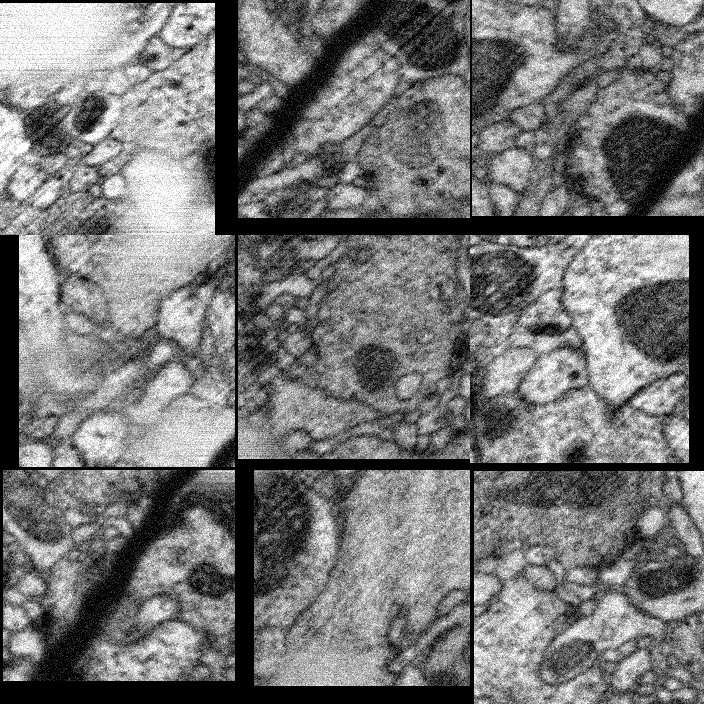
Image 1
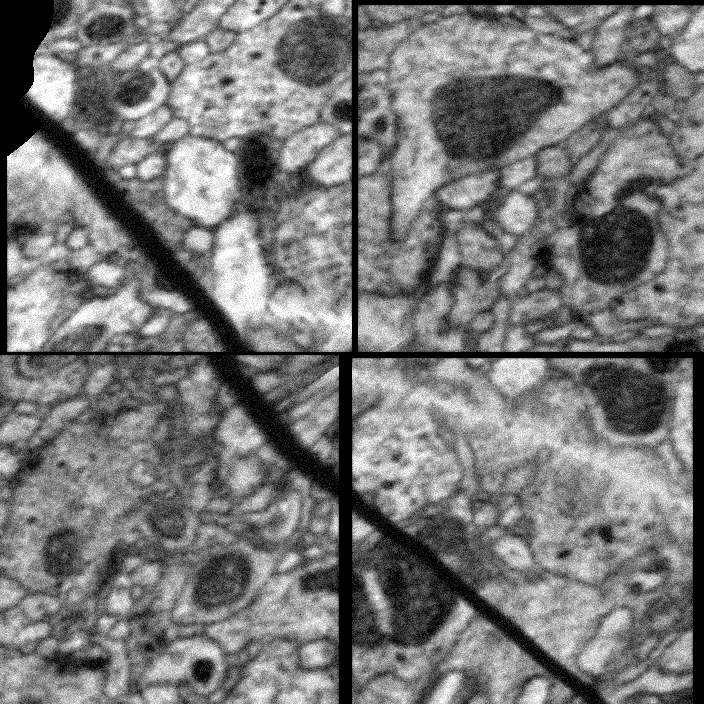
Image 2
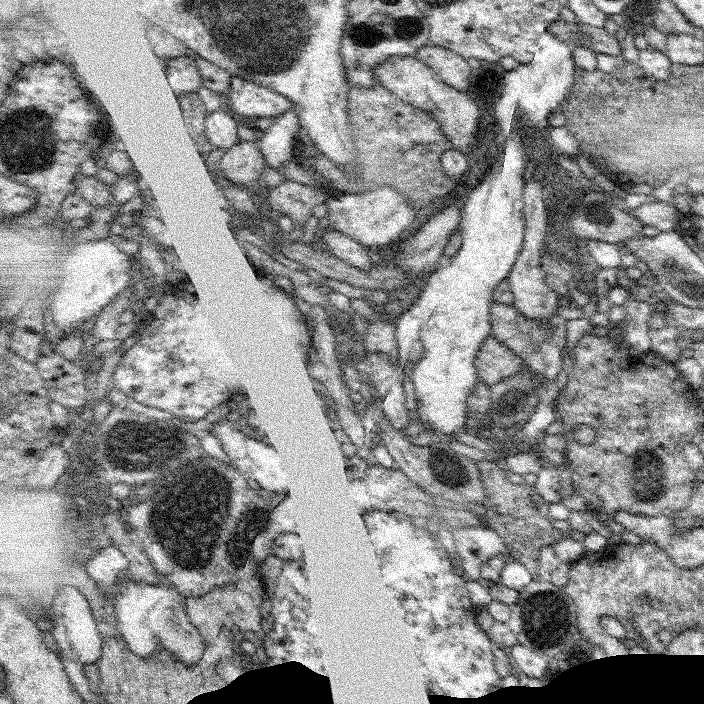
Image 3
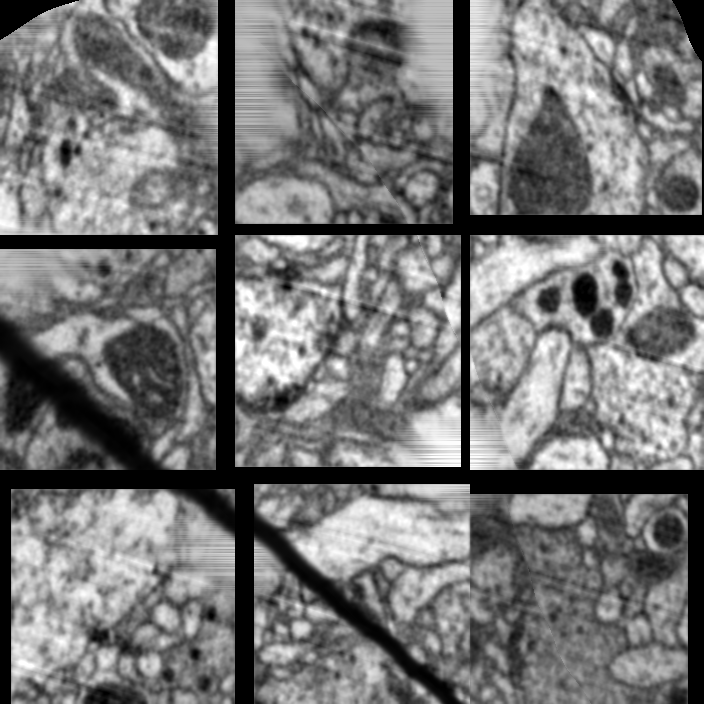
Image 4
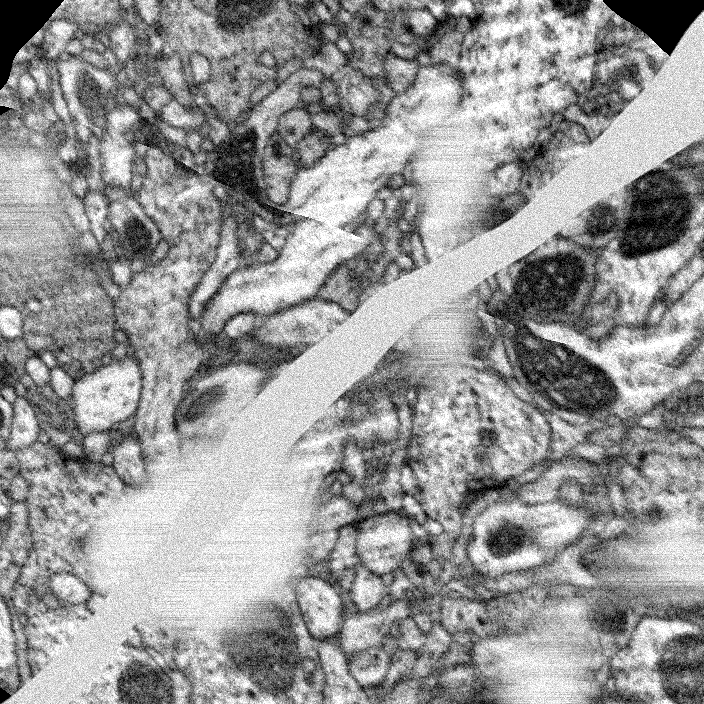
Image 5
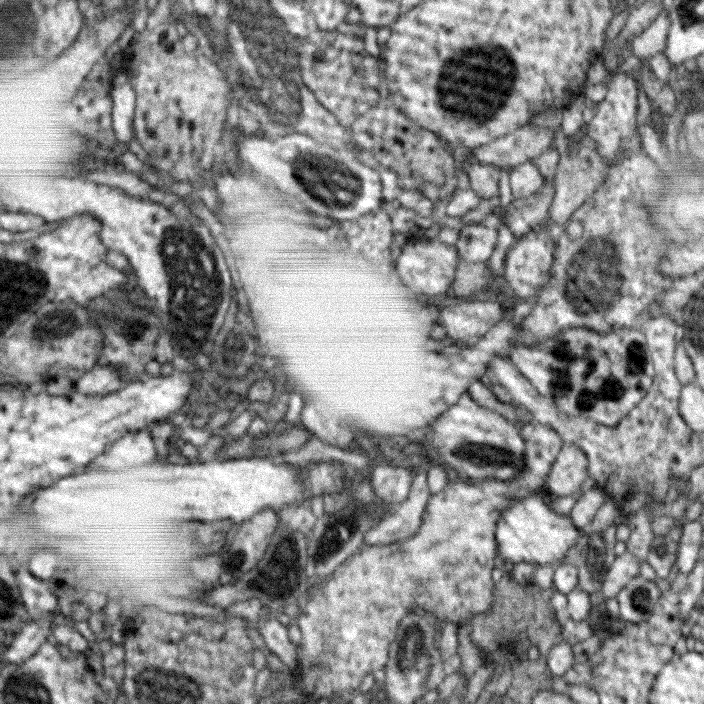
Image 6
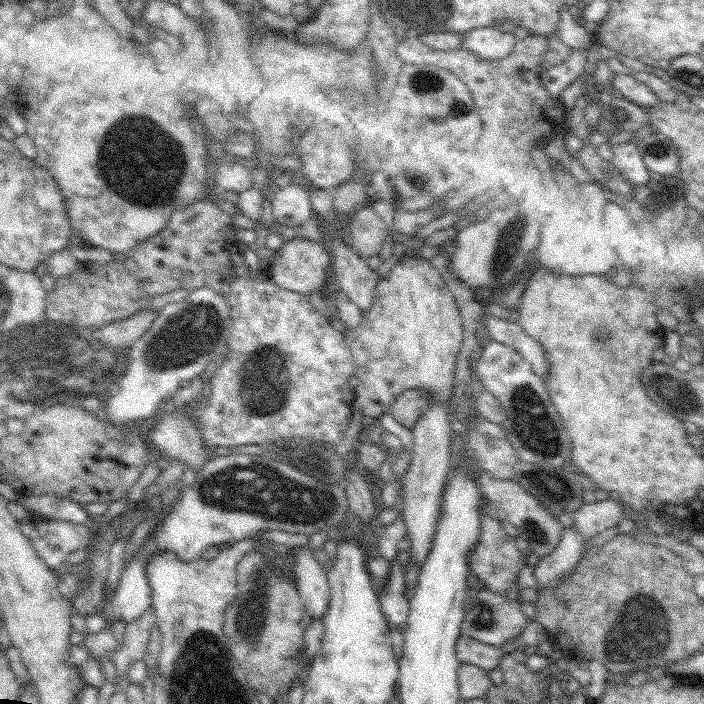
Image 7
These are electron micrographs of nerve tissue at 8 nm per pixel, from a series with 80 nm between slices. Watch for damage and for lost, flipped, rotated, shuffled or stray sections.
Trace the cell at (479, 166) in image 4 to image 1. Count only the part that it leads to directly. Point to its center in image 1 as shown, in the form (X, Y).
(657, 400)

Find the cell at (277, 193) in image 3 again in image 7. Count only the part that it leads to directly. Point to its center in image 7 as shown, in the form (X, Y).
(367, 230)

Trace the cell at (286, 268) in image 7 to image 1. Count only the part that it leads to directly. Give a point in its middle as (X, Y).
(682, 438)

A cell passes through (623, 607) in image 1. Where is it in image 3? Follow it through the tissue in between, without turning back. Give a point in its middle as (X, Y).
(676, 267)

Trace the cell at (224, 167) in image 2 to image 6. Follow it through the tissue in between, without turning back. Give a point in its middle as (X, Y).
(528, 531)

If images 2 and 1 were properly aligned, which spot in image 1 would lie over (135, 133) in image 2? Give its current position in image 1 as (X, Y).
(96, 160)

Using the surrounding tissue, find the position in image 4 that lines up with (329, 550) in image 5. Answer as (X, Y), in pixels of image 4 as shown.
(438, 252)

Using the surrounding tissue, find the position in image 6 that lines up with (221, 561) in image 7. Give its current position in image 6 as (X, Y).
(114, 276)

